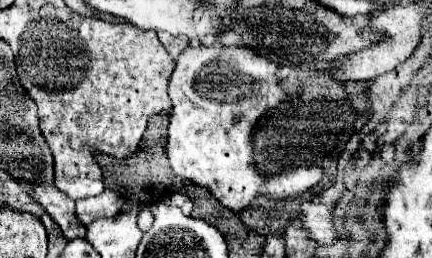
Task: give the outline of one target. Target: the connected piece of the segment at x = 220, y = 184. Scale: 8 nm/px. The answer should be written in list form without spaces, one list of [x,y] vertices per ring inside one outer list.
[[[189,46],[177,58],[169,80],[173,114],[169,122],[167,156],[173,172],[209,190],[225,208],[239,214],[259,194],[275,200],[295,198],[319,184],[323,170],[295,166],[281,176],[263,180],[253,164],[251,130],[259,116],[283,102],[275,72],[277,64],[243,46]]]

